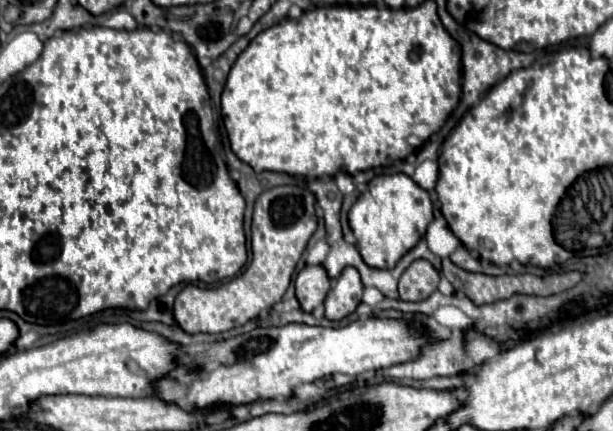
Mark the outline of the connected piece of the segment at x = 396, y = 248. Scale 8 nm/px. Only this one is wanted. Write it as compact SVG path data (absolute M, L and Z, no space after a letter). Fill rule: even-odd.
M377 176L369 182L367 192L349 210L349 228L357 238L361 258L369 268L393 268L425 234L433 220L433 204L427 190L421 190L409 176Z

